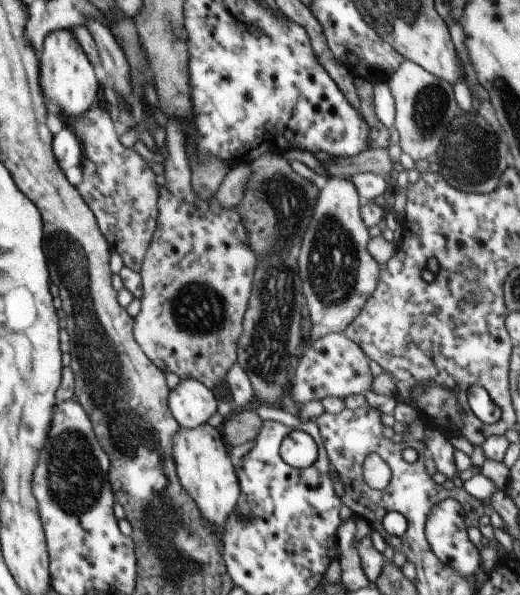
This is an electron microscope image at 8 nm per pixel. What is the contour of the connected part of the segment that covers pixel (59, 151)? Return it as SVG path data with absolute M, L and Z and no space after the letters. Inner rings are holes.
M63 127L55 137L53 144L56 160L65 173L69 173L69 181L81 179L84 149L80 139L67 127Z

